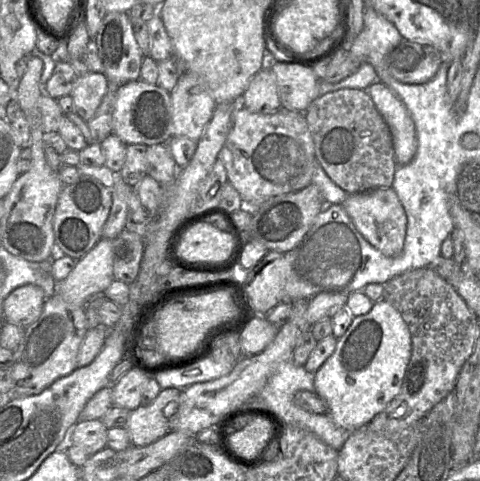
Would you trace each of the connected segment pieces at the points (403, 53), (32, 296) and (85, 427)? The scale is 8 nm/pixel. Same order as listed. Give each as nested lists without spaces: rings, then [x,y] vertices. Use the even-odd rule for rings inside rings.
[[[402,39],[387,56],[387,68],[399,82],[423,84],[431,80],[443,62],[434,46]]]
[[[19,286],[3,301],[5,320],[25,329],[39,318],[45,301],[45,294],[39,286]]]
[[[100,419],[78,420],[71,431],[72,445],[80,446],[92,455],[107,447],[107,430]]]

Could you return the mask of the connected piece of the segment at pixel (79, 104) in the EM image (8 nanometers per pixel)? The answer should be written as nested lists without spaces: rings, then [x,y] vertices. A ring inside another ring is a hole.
[[[88,72],[80,75],[71,93],[75,113],[84,121],[89,121],[99,107],[108,89],[109,81],[104,73]]]

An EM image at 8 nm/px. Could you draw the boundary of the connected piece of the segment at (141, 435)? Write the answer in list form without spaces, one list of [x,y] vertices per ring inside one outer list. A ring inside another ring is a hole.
[[[163,389],[150,405],[130,411],[126,430],[133,446],[150,445],[174,430],[181,394],[181,389]]]

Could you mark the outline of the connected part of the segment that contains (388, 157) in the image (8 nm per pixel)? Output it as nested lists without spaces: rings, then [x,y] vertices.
[[[343,88],[340,90],[328,92],[322,96],[316,98],[308,107],[308,109],[304,112],[305,119],[308,123],[309,130],[311,132],[314,146],[315,146],[315,157],[317,162],[321,165],[325,173],[330,177],[330,179],[338,185],[341,189],[343,189],[348,194],[364,192],[377,188],[389,188],[392,187],[392,183],[394,180],[394,174],[396,169],[396,161],[394,157],[394,149],[393,149],[393,141],[390,129],[385,122],[382,115],[377,110],[374,105],[371,97],[367,93],[366,90],[363,89],[351,89],[351,88]]]

